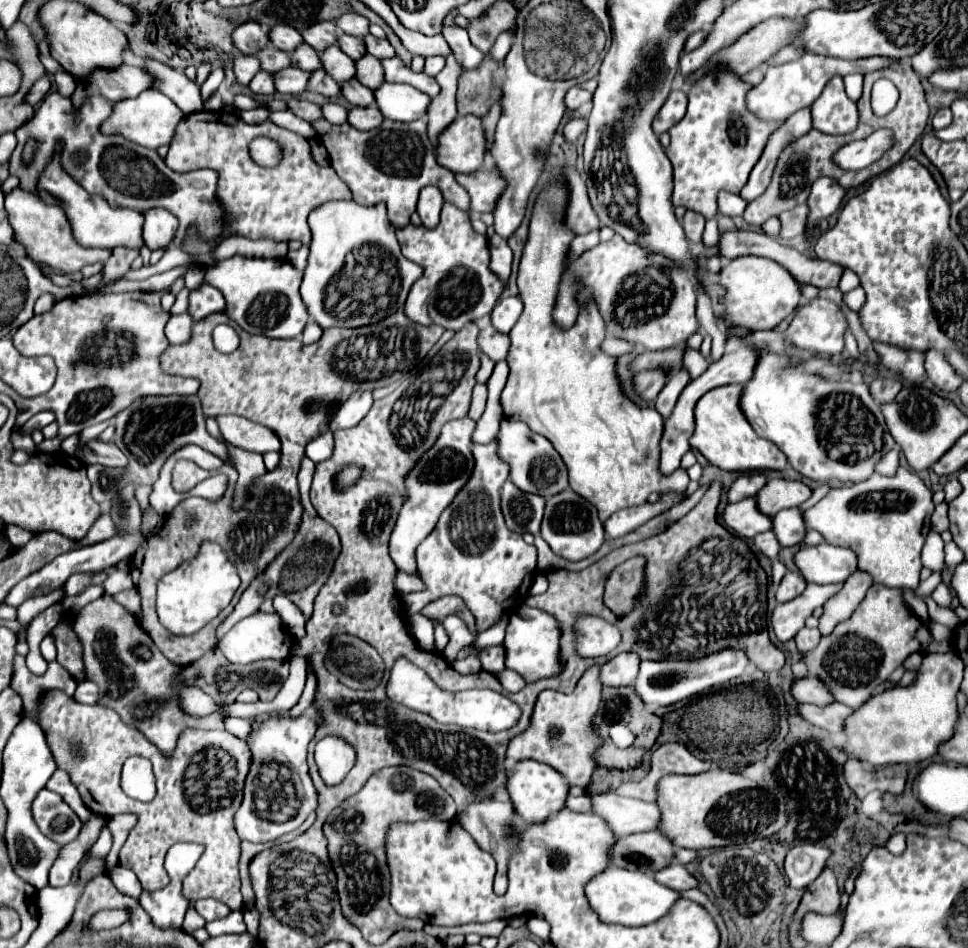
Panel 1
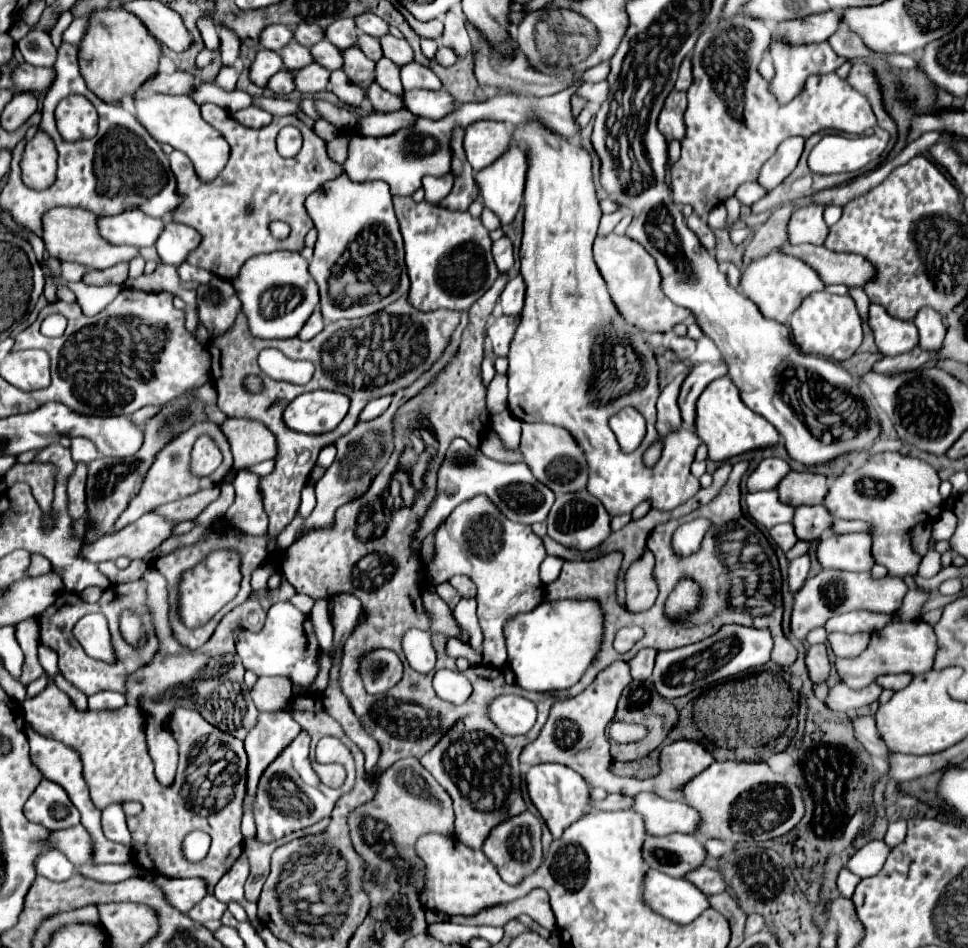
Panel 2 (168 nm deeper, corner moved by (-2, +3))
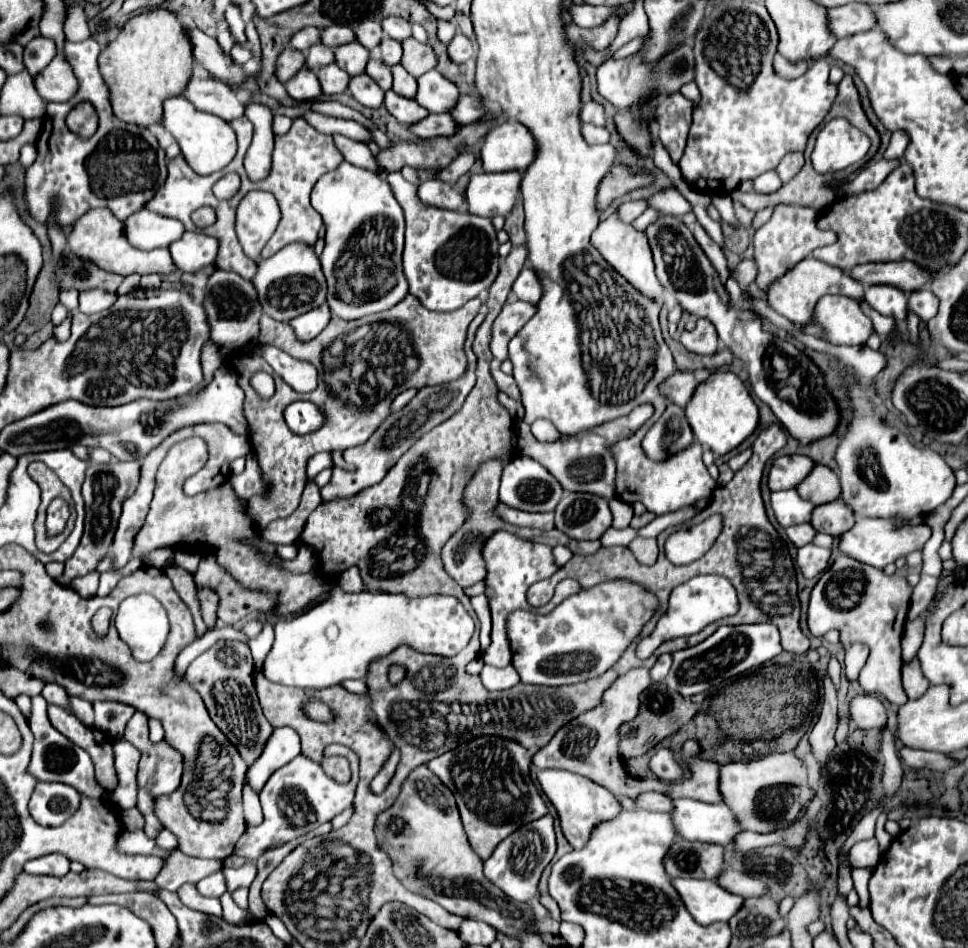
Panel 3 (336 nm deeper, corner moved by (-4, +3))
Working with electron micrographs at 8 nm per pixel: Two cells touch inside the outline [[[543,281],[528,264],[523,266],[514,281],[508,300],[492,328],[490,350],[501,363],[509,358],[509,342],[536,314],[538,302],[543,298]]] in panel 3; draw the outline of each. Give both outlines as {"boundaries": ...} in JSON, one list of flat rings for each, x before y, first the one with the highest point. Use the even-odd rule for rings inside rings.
{"boundaries":[[[528,264,523,266,518,279,514,281,510,298,538,305,543,293,543,281,540,280,539,275,536,275,536,271]],[[510,298,504,304,492,328,490,350,493,357,501,363,509,358,510,340,534,317,536,311,535,304,523,302,523,300]]]}

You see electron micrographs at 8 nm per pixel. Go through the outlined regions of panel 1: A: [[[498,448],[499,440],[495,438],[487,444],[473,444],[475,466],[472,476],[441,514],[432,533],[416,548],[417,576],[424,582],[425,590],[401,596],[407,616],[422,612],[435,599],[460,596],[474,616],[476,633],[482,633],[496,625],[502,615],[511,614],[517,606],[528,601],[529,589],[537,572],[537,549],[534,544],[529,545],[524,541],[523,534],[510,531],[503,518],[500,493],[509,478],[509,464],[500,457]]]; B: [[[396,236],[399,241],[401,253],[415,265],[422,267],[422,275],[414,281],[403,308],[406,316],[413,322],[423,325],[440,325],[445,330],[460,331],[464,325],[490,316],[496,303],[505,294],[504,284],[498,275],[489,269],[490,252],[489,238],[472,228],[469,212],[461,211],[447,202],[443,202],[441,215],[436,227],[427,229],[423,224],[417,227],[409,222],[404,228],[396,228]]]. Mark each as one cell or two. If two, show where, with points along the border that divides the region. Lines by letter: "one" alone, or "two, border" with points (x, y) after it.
A: one
B: one

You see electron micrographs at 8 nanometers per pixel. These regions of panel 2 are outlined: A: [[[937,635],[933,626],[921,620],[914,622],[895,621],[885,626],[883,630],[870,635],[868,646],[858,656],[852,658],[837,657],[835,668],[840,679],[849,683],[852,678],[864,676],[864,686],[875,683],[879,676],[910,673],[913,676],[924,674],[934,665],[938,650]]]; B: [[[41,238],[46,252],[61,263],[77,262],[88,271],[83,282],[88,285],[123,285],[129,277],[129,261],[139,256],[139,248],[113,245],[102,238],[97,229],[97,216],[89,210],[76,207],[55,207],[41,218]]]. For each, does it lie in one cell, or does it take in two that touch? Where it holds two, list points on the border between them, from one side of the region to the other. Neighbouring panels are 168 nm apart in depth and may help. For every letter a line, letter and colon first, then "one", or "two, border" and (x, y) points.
A: one
B: two, border (128, 262), (120, 261), (103, 269), (90, 268), (88, 270)

